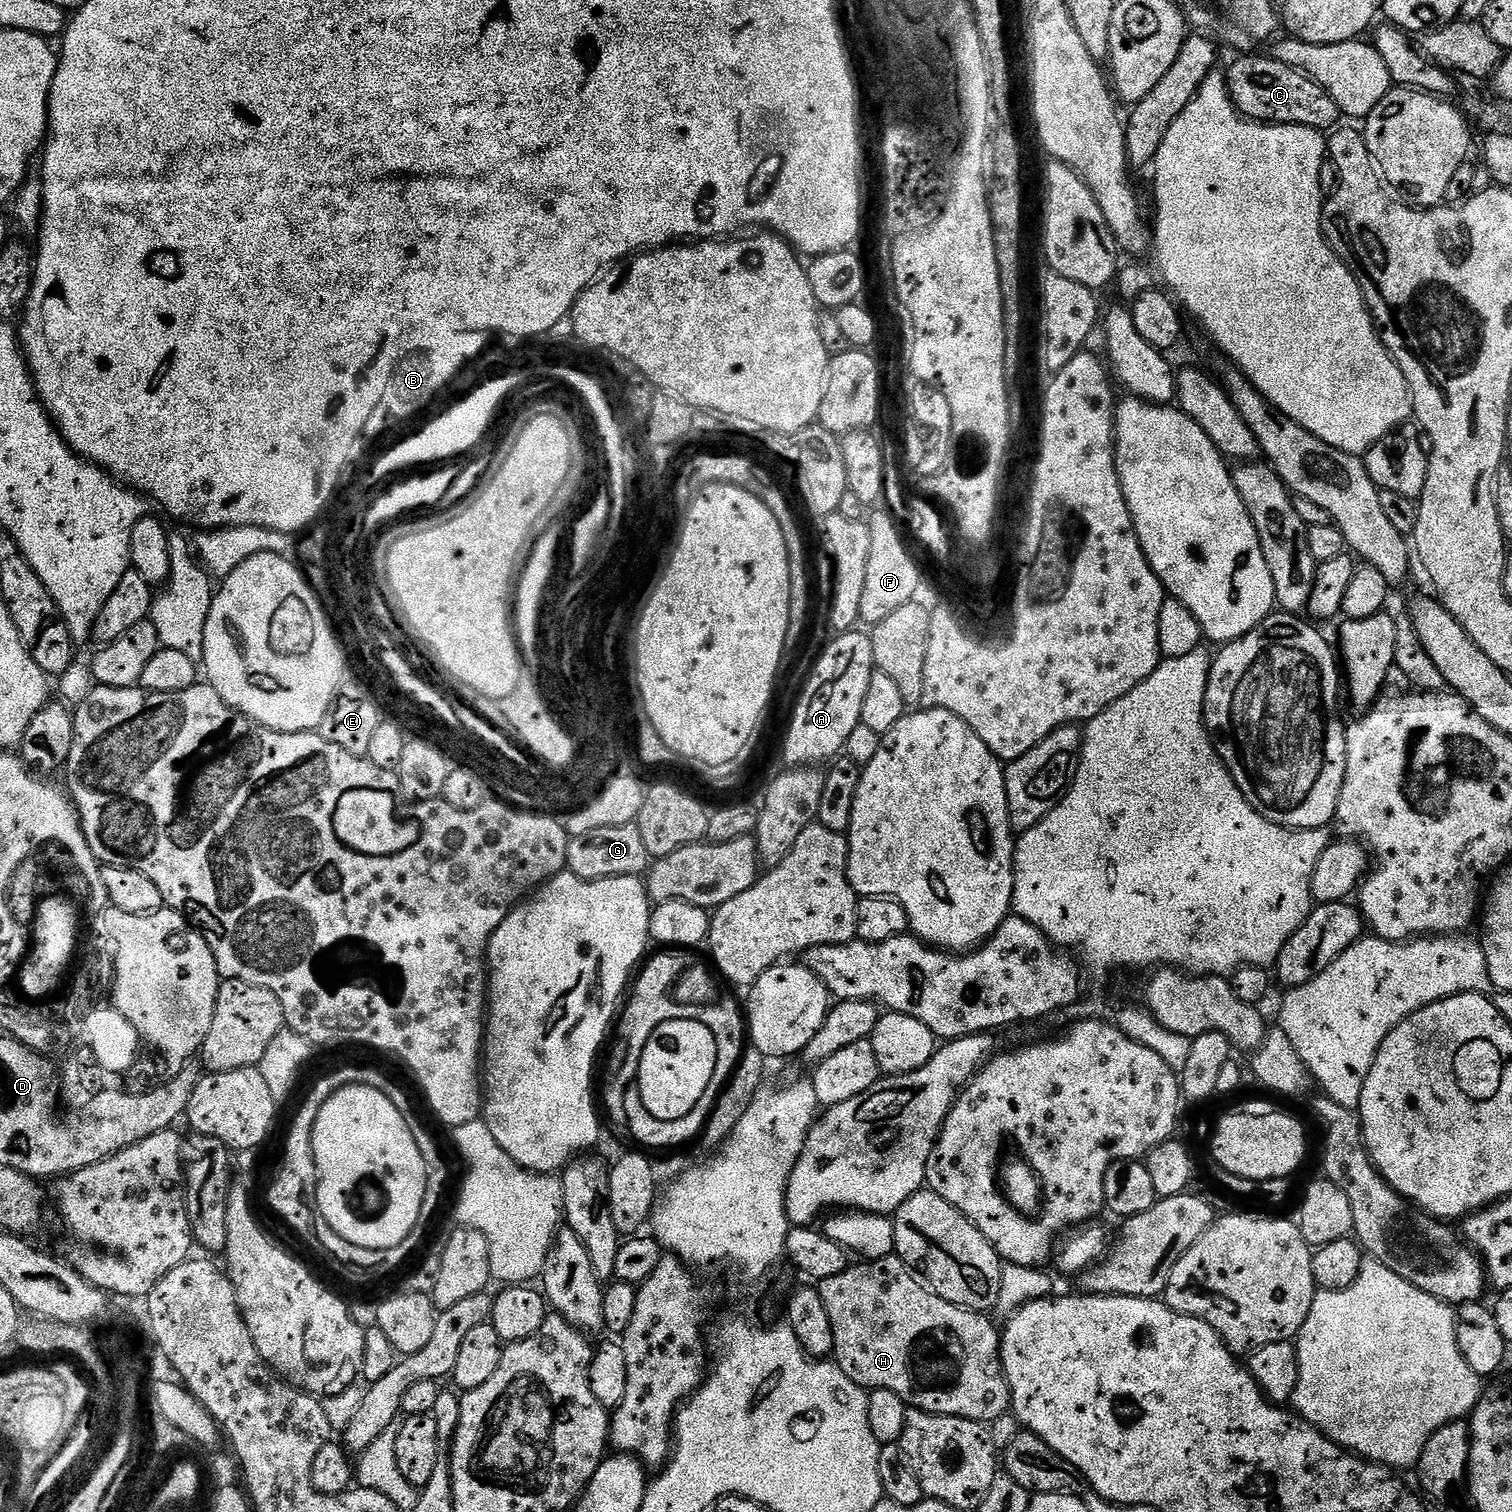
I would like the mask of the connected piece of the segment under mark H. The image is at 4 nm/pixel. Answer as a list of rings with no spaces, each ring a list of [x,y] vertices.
[[[895,1254],[883,1256],[877,1260],[864,1260],[856,1263],[848,1267],[845,1272],[834,1274],[832,1278],[821,1280],[818,1284],[822,1294],[822,1302],[826,1302],[826,1311],[830,1314],[830,1326],[834,1330],[834,1350],[832,1351],[834,1363],[840,1367],[842,1374],[846,1374],[846,1378],[850,1378],[850,1382],[854,1382],[859,1388],[865,1390],[873,1388],[890,1390],[892,1393],[898,1394],[898,1398],[902,1398],[909,1409],[920,1408],[924,1412],[933,1412],[939,1416],[957,1416],[967,1420],[989,1422],[988,1420],[996,1420],[1003,1412],[1009,1411],[1008,1383],[1004,1377],[1004,1368],[1000,1364],[1001,1329],[997,1325],[995,1328],[987,1320],[989,1317],[985,1313],[975,1312],[972,1308],[963,1308],[954,1302],[946,1302],[946,1298],[942,1298],[933,1292],[927,1284],[921,1282],[917,1273],[913,1272]]]

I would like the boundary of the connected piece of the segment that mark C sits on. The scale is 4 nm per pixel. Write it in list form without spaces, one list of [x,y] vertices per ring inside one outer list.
[[[1241,55],[1226,68],[1228,92],[1241,116],[1265,124],[1297,124],[1317,130],[1332,130],[1341,123],[1342,114],[1334,98],[1322,86],[1298,70],[1273,60],[1271,55],[1260,55]]]

